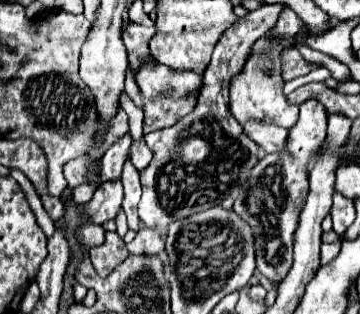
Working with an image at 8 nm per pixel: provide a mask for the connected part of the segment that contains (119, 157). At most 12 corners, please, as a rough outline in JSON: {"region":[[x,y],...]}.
{"region":[[132,137],[114,143],[100,161],[100,181],[120,177]]}

